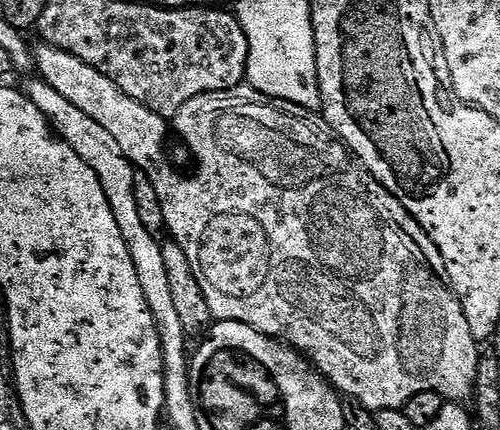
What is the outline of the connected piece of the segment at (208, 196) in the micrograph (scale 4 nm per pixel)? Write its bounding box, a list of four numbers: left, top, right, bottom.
[35,45,479,411]

